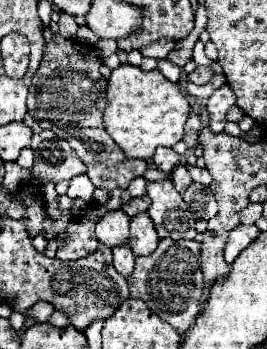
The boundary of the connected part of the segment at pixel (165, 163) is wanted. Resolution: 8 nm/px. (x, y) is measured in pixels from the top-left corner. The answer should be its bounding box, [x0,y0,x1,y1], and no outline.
[153,148,179,172]

